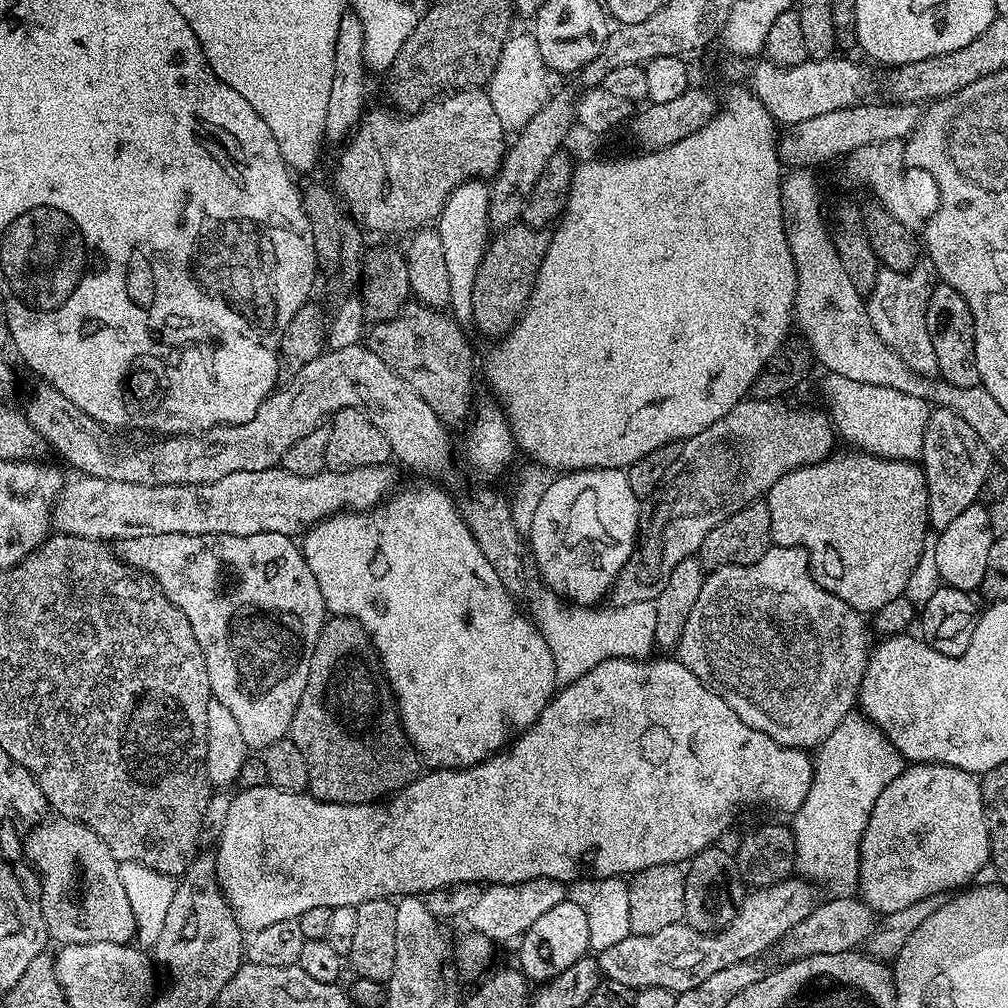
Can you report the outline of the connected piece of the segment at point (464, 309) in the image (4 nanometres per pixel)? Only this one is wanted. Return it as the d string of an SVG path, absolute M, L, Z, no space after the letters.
M483 179L468 180L466 183L457 186L450 193L448 201L442 206L440 211L438 231L442 238L448 277L452 280L450 282L451 315L460 322L471 321L472 293L468 290L474 286L474 278L478 274L478 266L482 262L484 249L488 247L490 239L486 184Z

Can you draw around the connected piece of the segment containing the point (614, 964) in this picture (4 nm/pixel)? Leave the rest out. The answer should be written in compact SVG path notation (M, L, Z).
M789 878L779 880L776 884L771 884L766 888L757 888L749 891L744 897L744 901L738 905L734 918L720 932L699 932L694 930L686 922L665 926L654 934L642 934L641 936L627 936L622 938L622 942L615 943L614 946L607 947L598 954L600 965L600 975L605 981L620 982L632 989L649 988L650 986L662 986L666 990L677 994L686 990L694 990L698 982L706 982L710 974L718 974L731 964L741 964L744 960L755 960L763 957L763 952L774 944L779 945L789 932L802 922L802 918L807 918L814 914L816 905L821 903L822 896L819 896L817 885L807 878Z

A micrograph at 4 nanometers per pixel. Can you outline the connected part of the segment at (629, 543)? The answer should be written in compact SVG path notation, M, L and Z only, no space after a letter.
M591 468L557 475L538 502L530 533L539 579L573 604L599 605L600 599L611 593L612 584L636 547L641 507L630 490L627 471Z

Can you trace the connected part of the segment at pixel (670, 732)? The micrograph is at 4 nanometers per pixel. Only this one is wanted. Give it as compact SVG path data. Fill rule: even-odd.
M610 658L606 662L598 662L598 666L594 666L594 670L590 670L586 674L582 674L582 678L578 678L574 682L563 685L549 700L548 705L542 710L542 714L532 724L515 737L507 745L506 751L501 750L488 757L481 764L472 764L468 768L438 768L435 770L425 771L417 780L410 782L410 786L406 786L401 792L395 793L391 798L385 799L383 802L373 802L371 804L331 804L325 800L317 800L311 794L302 792L287 792L286 790L278 790L271 786L265 786L258 789L240 790L235 793L230 802L230 811L226 813L226 826L222 826L222 834L218 841L218 850L215 849L214 855L216 858L216 877L220 880L220 888L224 891L226 902L230 906L230 910L234 914L234 918L238 922L238 926L245 933L251 934L262 930L266 926L271 926L274 922L282 922L283 920L295 920L302 914L306 914L306 910L314 910L314 906L326 906L327 908L337 908L338 906L350 906L355 908L357 904L366 902L367 900L379 900L381 898L399 898L402 896L420 896L430 890L438 890L438 886L450 886L454 882L474 882L484 886L490 884L521 884L522 882L530 882L534 878L550 878L551 880L560 880L564 885L571 885L571 880L584 880L587 876L592 876L596 880L605 880L611 876L623 877L625 874L633 872L641 872L646 870L646 866L654 866L655 864L679 864L691 861L692 857L697 856L704 848L713 847L717 843L716 840L732 823L736 820L736 815L739 814L740 808L756 808L759 804L765 804L768 808L777 808L780 812L788 812L787 814L795 814L802 806L802 802L806 802L806 794L810 794L810 782L812 781L812 765L813 757L809 755L805 749L791 748L790 746L782 746L778 742L774 742L774 738L770 738L766 734L762 734L762 730L754 730L750 726L746 726L746 722L742 722L742 718L738 718L738 714L734 714L734 710L730 710L730 706L726 706L726 702L712 688L707 688L704 681L699 680L685 664L681 664L679 659L672 660L656 660L657 658L645 658L643 660L627 660L626 658Z

